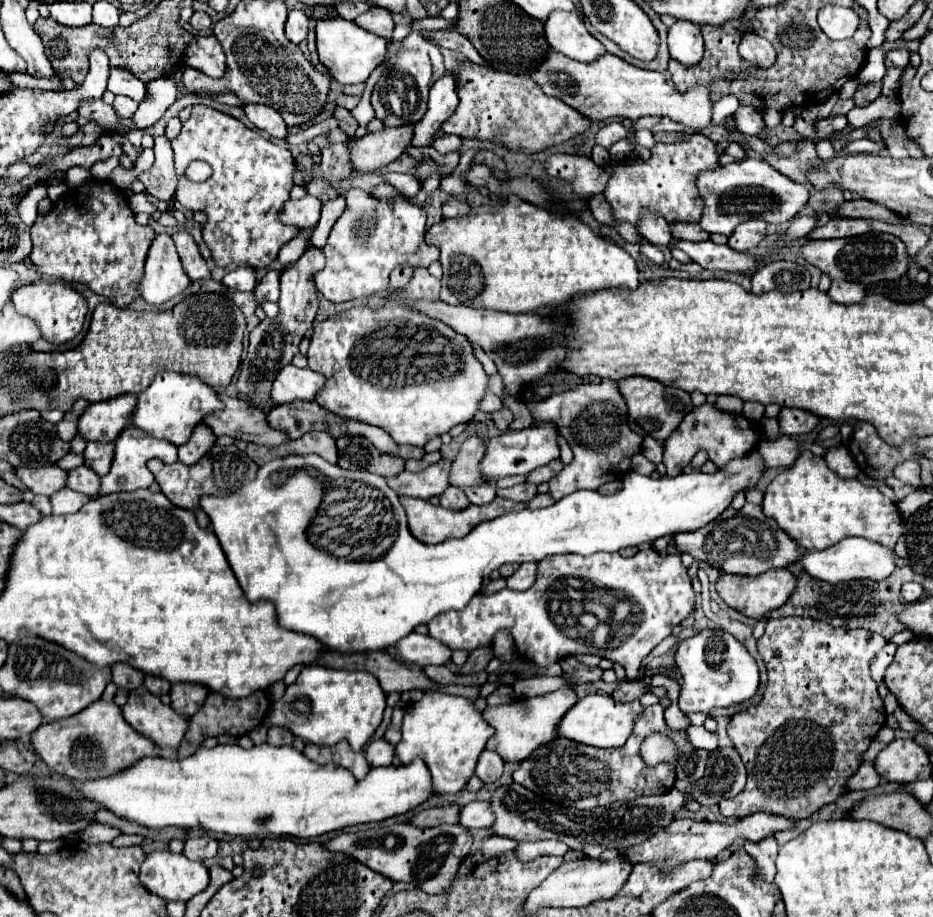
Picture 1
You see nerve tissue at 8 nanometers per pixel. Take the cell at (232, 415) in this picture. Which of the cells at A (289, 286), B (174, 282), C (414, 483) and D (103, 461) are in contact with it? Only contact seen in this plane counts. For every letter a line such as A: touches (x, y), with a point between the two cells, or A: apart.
A: touches (250, 403)
B: apart
C: apart
D: apart

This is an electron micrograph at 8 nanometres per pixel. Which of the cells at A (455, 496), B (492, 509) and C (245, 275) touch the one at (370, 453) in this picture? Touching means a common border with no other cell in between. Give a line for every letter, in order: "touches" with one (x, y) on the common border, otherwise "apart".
A: apart
B: apart
C: apart

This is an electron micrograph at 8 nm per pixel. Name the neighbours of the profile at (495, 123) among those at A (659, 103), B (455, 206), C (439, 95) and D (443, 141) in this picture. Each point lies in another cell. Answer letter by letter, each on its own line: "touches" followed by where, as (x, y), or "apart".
A: touches (560, 99)
B: apart
C: touches (458, 101)
D: touches (451, 133)

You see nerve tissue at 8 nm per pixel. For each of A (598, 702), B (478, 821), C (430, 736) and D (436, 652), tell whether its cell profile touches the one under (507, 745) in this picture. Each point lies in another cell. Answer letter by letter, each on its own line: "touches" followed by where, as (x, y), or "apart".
A: touches (562, 717)
B: apart
C: touches (491, 726)
D: apart

